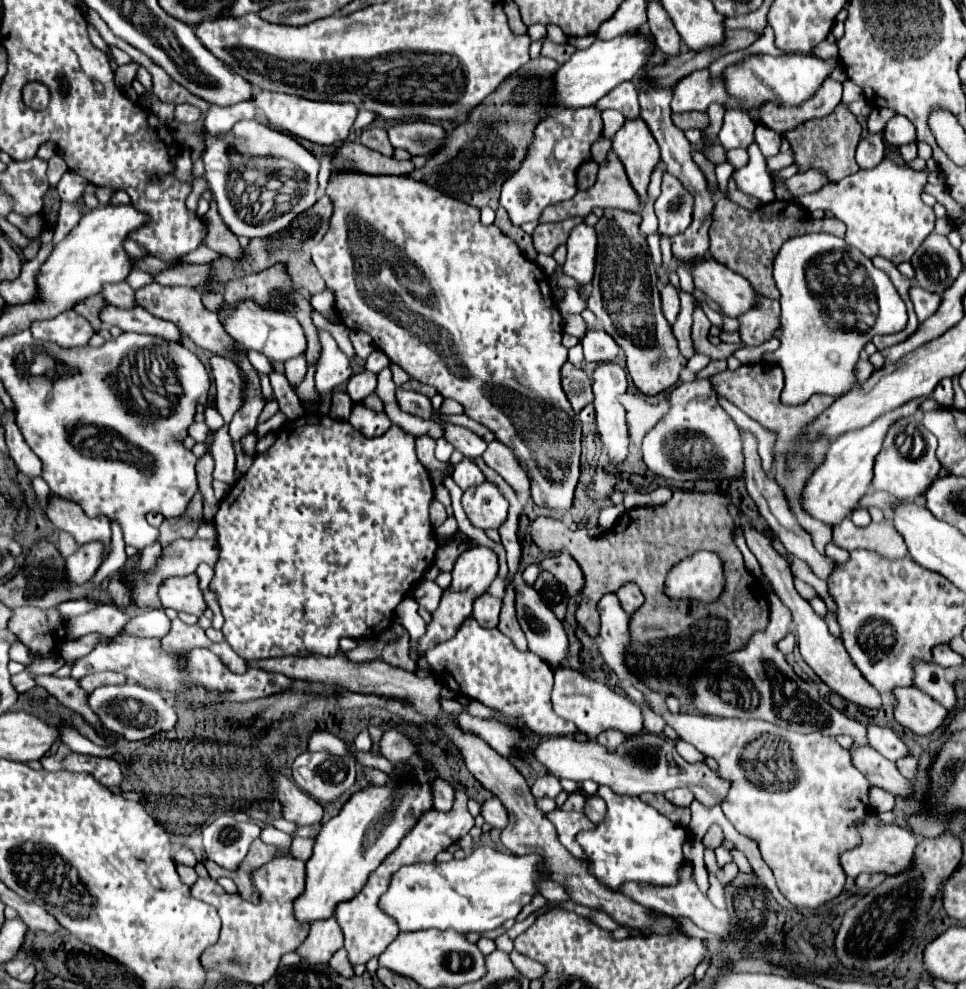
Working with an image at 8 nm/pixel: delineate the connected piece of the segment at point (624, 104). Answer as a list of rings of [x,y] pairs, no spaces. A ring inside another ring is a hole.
[[[632,81],[622,83],[616,87],[616,91],[610,91],[604,99],[596,103],[596,109],[606,111],[606,109],[616,109],[620,111],[626,119],[638,119],[640,117],[640,105],[638,105],[638,93]],[[614,95],[614,97],[608,97]]]

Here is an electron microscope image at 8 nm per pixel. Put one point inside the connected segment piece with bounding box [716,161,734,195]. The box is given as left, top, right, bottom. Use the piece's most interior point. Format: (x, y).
(724, 171)

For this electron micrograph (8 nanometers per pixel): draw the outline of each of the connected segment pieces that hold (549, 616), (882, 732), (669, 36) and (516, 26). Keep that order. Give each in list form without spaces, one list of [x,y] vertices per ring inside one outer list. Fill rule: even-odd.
[[[522,577],[516,579],[516,613],[522,631],[528,639],[528,649],[536,653],[540,659],[544,659],[548,665],[562,665],[564,659],[568,659],[568,637],[564,633],[564,625],[558,621],[558,617],[552,613],[550,607],[540,599],[540,595],[534,591],[534,587],[528,587]]]
[[[866,725],[866,739],[868,745],[874,747],[880,755],[884,755],[890,761],[898,761],[900,757],[908,755],[906,745],[900,741],[900,737],[888,729],[888,727],[878,727],[878,725]]]
[[[648,1],[648,27],[656,39],[658,49],[666,57],[678,57],[680,55],[680,51],[682,51],[680,35],[672,27],[672,21],[670,21],[666,9],[654,1]]]
[[[508,1],[508,3],[504,5],[504,9],[506,9],[506,15],[508,15],[508,21],[510,21],[512,31],[516,31],[516,33],[526,33],[526,25],[524,25],[522,19],[520,19],[518,5],[516,5],[514,1]]]

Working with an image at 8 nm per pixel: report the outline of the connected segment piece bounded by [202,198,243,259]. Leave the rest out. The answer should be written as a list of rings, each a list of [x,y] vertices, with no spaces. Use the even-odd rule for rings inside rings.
[[[213,198],[210,201],[208,213],[202,217],[202,221],[208,225],[206,227],[206,237],[204,237],[204,247],[210,247],[219,254],[225,254],[231,259],[240,259],[243,252],[237,237],[232,235],[232,231],[226,229],[226,223],[218,217],[216,201]]]

